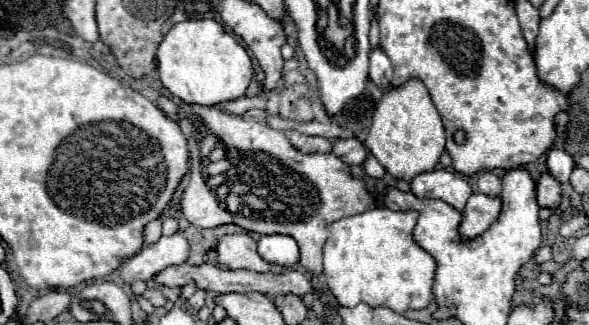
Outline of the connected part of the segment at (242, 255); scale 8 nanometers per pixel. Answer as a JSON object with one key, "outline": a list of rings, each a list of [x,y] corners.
{"outline":[[[249,233],[223,235],[217,239],[217,265],[227,269],[249,269],[257,273],[269,271],[269,263],[259,257],[257,241]]]}

